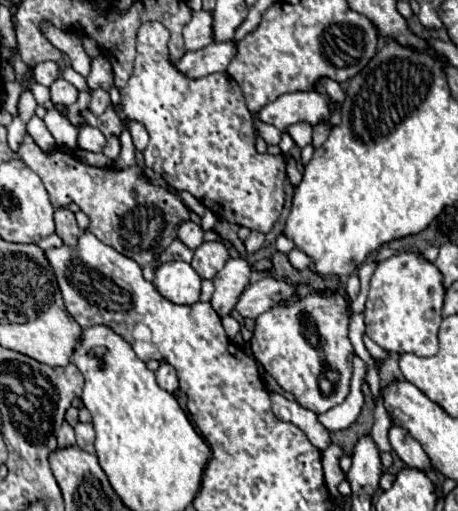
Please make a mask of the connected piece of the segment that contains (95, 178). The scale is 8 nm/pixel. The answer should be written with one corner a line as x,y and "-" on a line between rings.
25,135
17,157
41,177
55,209
75,203
89,217
89,227
85,231
93,233
99,241
121,255
137,261
143,269
143,277
153,281
159,253
163,253
163,249
167,249
167,245
177,237
179,225
189,219
189,209
173,191
143,181
143,169
139,165
129,169
83,165
65,149
43,153
29,135

